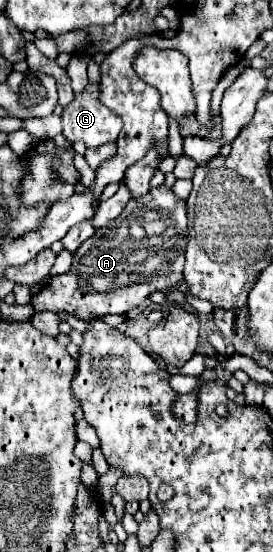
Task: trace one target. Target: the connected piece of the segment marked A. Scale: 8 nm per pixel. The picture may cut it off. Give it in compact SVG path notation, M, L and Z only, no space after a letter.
M159 185L149 189L143 199L131 199L123 215L115 219L111 225L101 227L91 239L87 239L75 253L71 271L65 275L53 277L45 289L33 295L31 305L35 311L69 311L79 319L87 319L89 315L115 315L127 313L139 307L151 293L177 289L183 281L183 263L185 263L185 247L187 247L187 203L179 199L167 185Z

